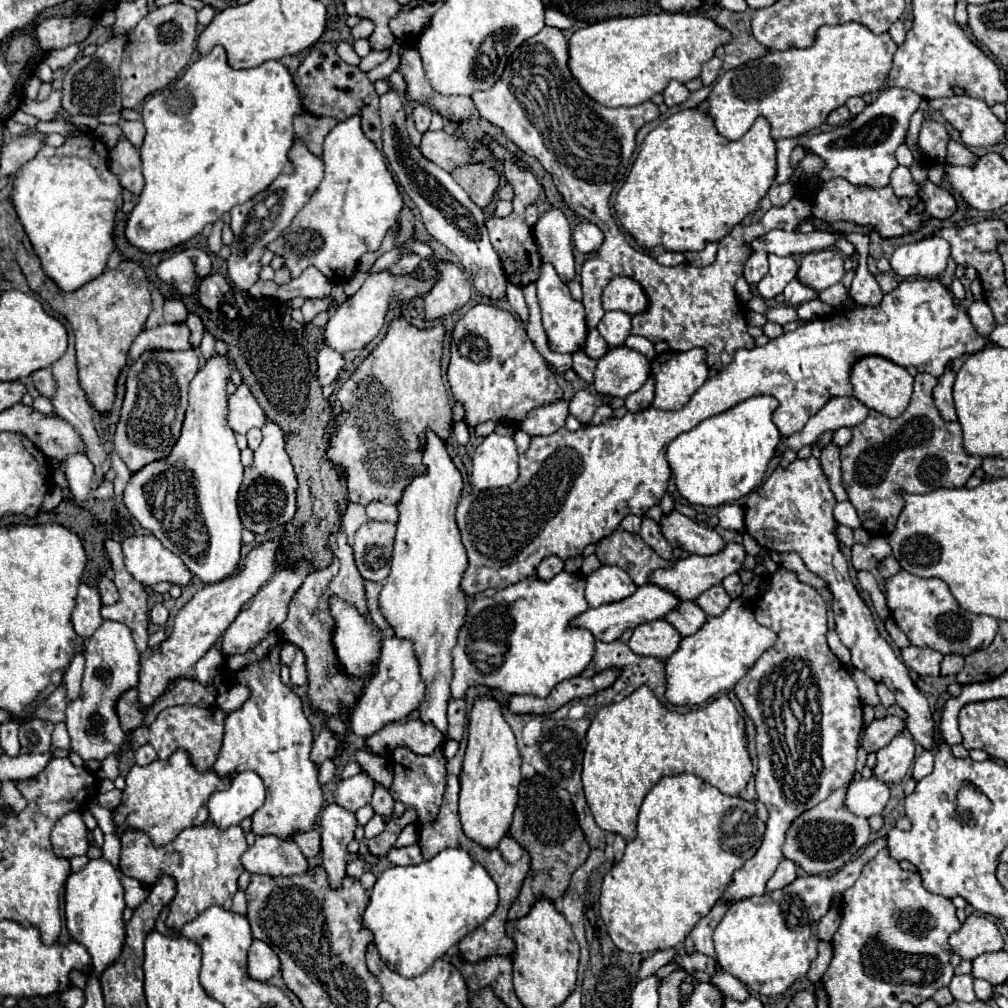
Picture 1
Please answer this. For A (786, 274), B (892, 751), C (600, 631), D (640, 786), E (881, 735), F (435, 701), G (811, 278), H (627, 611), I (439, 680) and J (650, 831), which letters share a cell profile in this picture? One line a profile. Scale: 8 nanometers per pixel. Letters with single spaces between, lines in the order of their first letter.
A
B
C H
D
E
F I
G
J

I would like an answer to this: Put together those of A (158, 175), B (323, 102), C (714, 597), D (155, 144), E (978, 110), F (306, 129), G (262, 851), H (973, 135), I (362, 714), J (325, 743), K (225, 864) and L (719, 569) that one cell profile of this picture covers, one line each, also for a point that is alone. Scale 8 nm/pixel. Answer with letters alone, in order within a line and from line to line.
A D
B
C
E H
F
G
I
J
K
L

